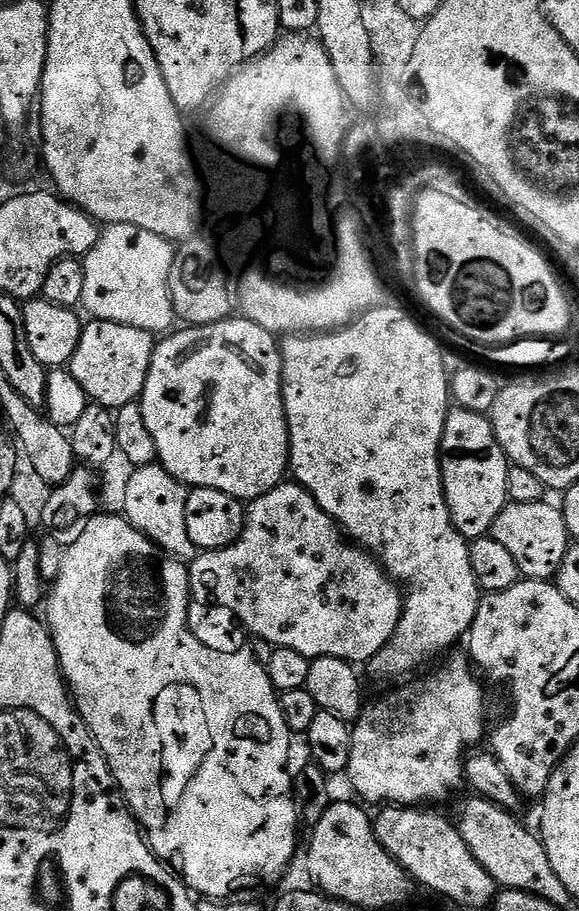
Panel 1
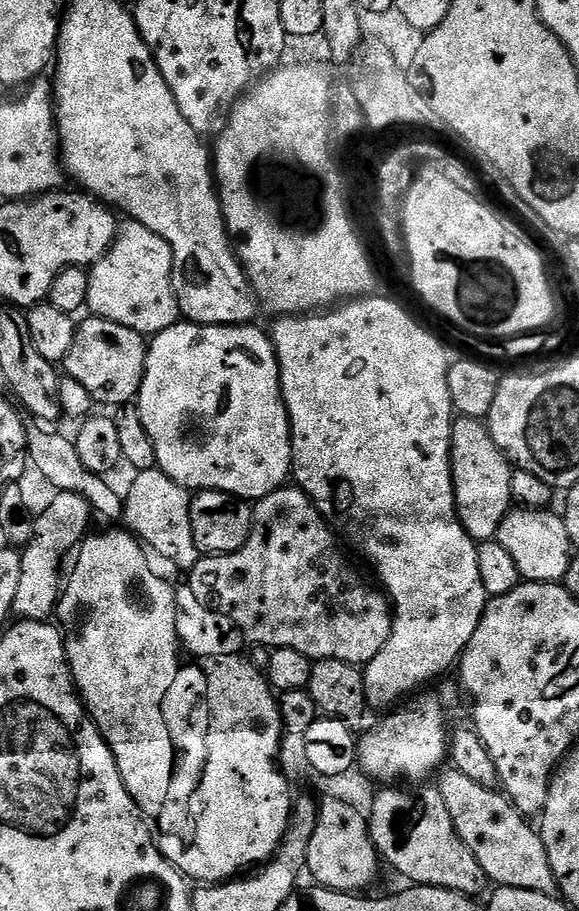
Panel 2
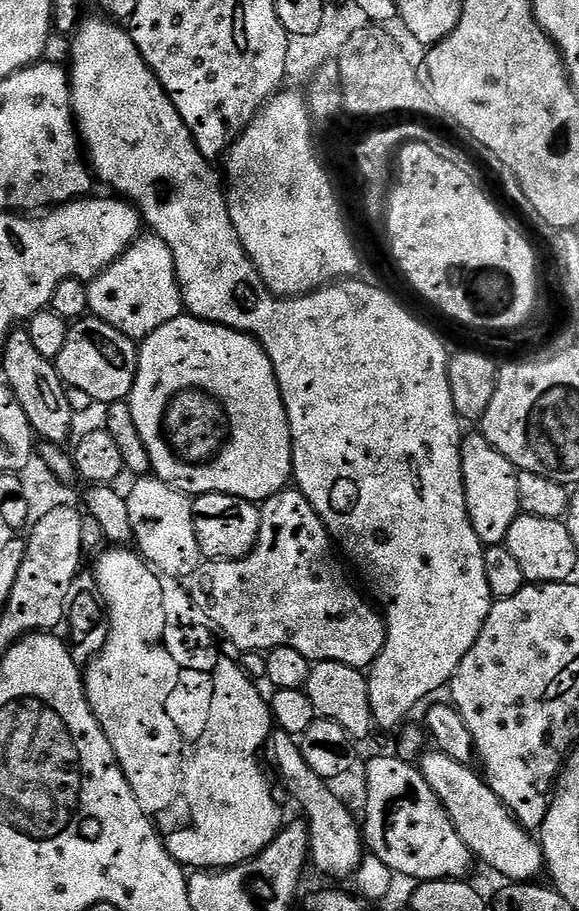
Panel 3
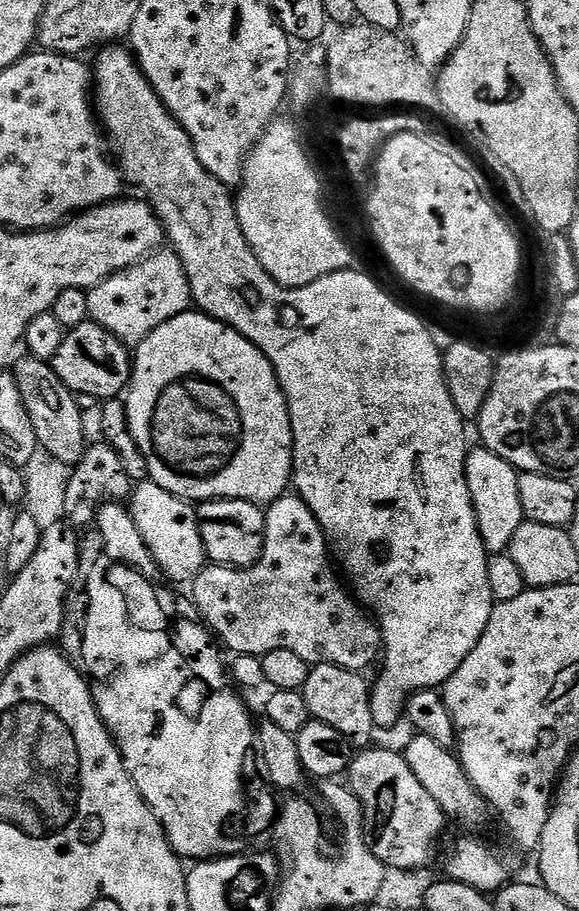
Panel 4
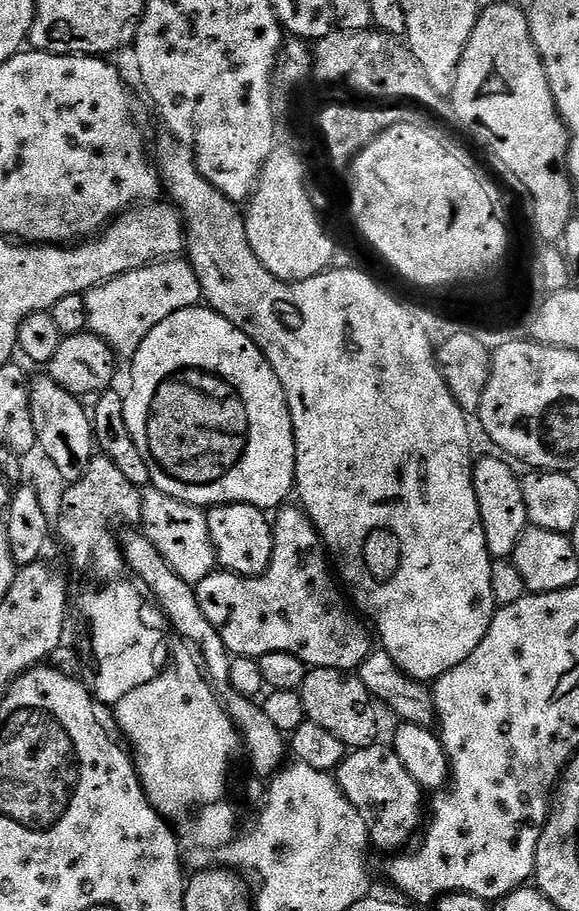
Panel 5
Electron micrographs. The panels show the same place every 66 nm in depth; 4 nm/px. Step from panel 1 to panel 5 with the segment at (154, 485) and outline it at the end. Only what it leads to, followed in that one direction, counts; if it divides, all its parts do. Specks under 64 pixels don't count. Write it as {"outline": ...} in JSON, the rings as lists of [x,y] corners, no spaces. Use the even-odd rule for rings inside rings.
{"outline":[[[151,486],[141,491],[140,498],[142,514],[139,527],[178,578],[195,586],[202,582],[202,578],[217,571],[216,551],[210,538],[205,509],[182,502],[178,498],[170,498],[170,494],[162,494],[162,490]]]}

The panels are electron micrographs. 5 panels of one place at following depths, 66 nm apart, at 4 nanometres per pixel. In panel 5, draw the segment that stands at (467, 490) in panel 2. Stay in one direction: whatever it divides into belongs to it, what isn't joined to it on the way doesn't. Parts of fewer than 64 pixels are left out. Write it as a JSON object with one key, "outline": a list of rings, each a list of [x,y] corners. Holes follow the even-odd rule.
{"outline":[[[484,456],[481,460],[479,457],[473,463],[472,485],[478,498],[478,510],[482,514],[482,530],[486,530],[488,553],[494,558],[508,558],[518,546],[518,538],[529,523],[526,502],[522,502],[521,477],[518,472],[516,476],[511,468],[513,465],[507,459],[496,456]]]}

